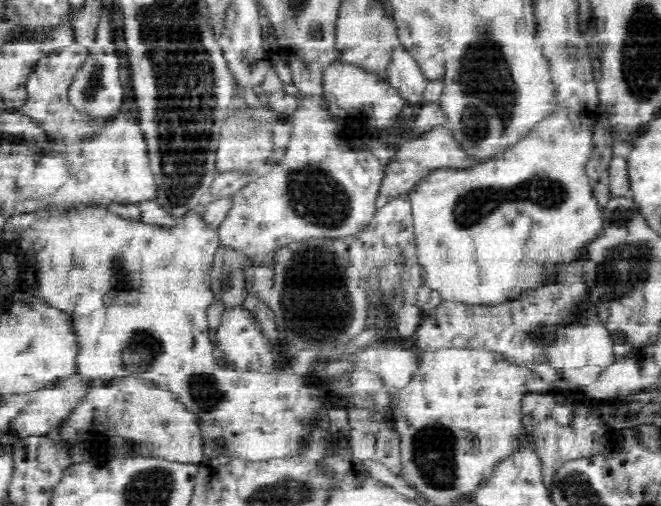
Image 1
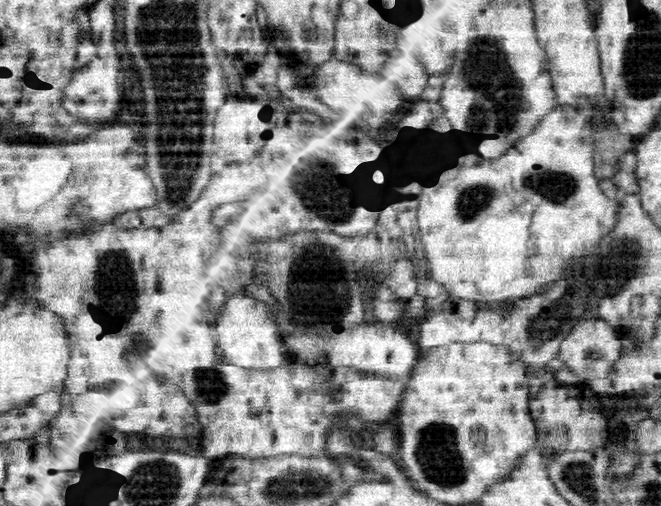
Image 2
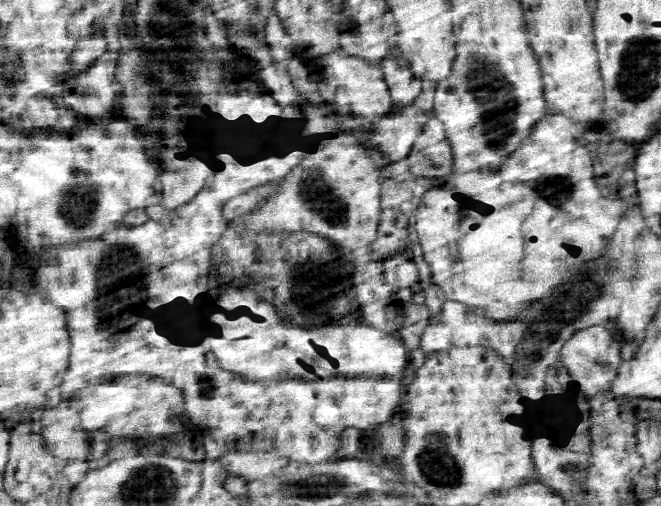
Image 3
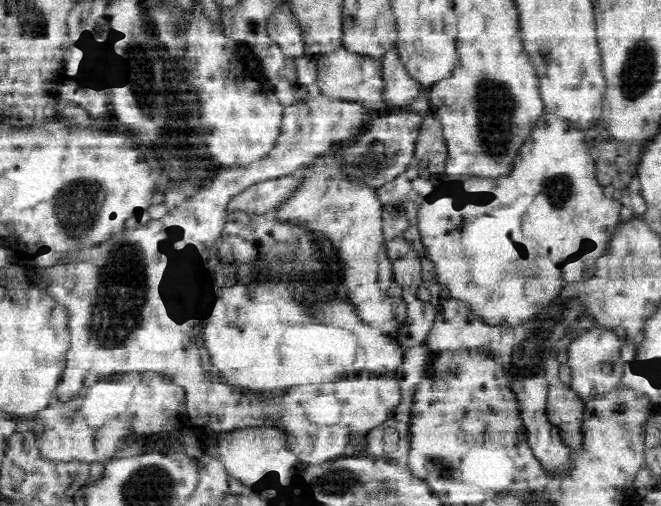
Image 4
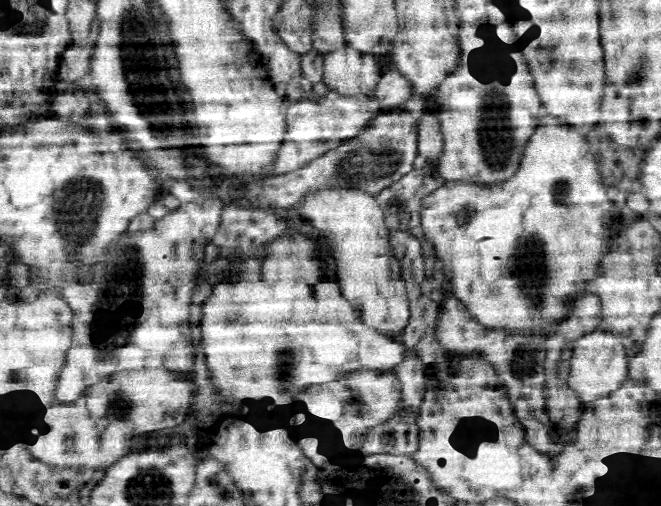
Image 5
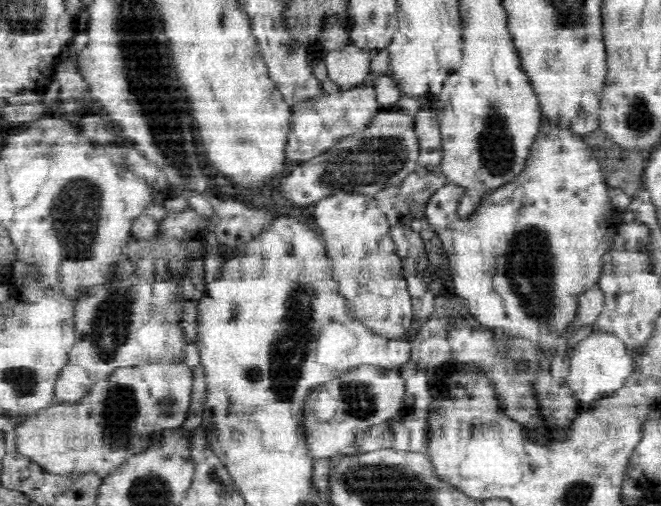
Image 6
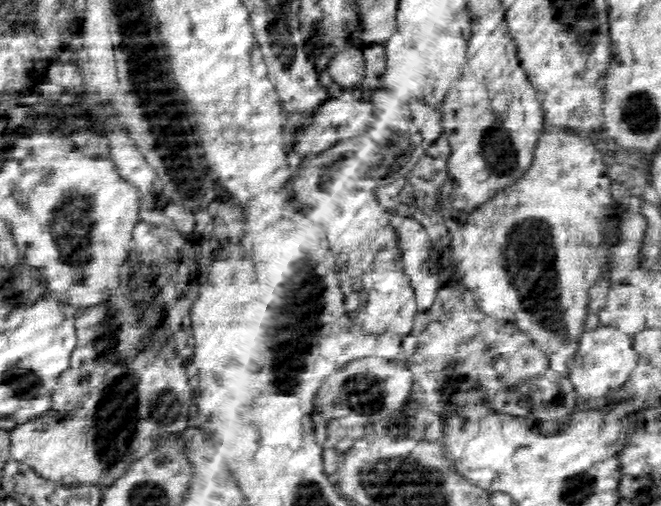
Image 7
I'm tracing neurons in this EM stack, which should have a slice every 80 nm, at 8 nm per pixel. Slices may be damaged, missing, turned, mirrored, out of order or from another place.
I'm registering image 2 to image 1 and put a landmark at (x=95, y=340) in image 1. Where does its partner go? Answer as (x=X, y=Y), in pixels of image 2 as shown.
(x=91, y=345)

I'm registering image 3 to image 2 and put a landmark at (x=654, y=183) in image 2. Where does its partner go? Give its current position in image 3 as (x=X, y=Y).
(x=650, y=188)

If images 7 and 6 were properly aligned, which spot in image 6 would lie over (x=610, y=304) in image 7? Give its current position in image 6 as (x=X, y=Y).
(x=608, y=309)

